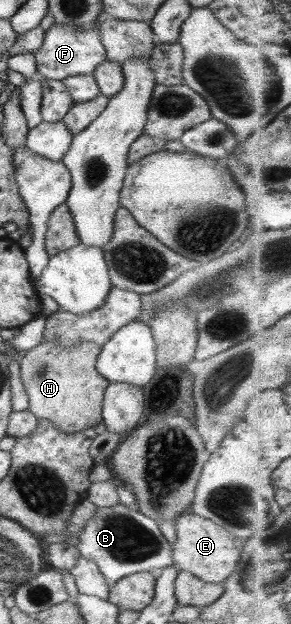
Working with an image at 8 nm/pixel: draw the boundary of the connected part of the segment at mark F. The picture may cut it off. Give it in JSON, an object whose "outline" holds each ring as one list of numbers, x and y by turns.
{"outline":[[53,23,45,31,43,44,34,52,35,62,39,74,46,79,63,81,69,76,92,75,98,64,106,60,106,50,101,42,99,24,91,28,71,28,70,25]]}

